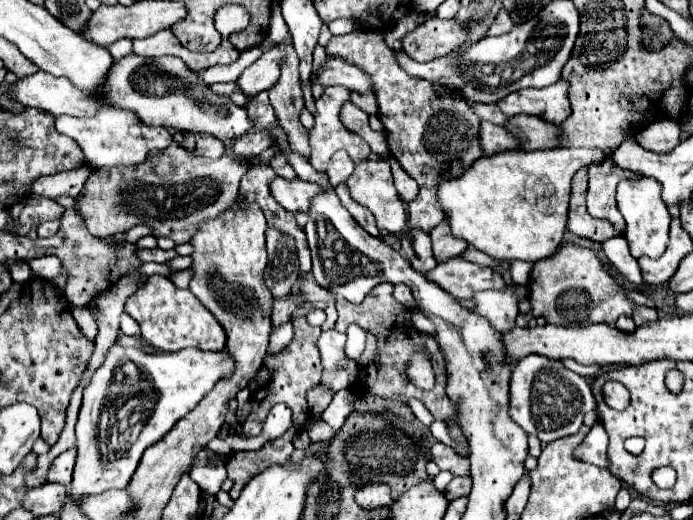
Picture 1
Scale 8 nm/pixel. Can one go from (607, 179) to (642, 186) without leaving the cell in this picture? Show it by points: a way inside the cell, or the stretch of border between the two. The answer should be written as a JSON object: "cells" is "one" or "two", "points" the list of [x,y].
{"cells":"two","points":[[623,235],[626,231],[626,223],[616,204],[616,188],[623,179],[637,179],[637,177],[642,176]]}

